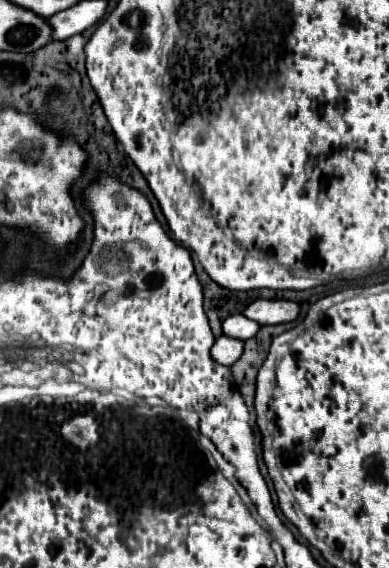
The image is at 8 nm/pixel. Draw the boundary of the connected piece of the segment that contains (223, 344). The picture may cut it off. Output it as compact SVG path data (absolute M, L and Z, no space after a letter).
M219 337L211 347L211 359L225 367L233 365L241 357L241 353L243 353L243 341L237 341L237 339Z

